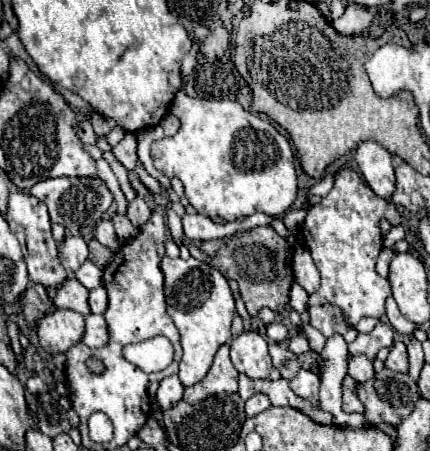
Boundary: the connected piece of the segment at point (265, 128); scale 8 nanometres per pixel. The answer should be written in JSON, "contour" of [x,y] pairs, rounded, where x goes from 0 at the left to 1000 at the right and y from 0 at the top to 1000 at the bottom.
{"contour":[[[428,195],[414,200],[400,248],[419,262],[419,288],[400,306],[377,306],[353,319],[353,355],[363,377],[391,395],[414,395],[428,408],[428,435],[460,475],[544,492],[591,470],[619,470],[656,483],[688,443],[693,399],[684,377],[684,341],[674,315],[614,262],[567,244],[553,226],[442,217]]]}

